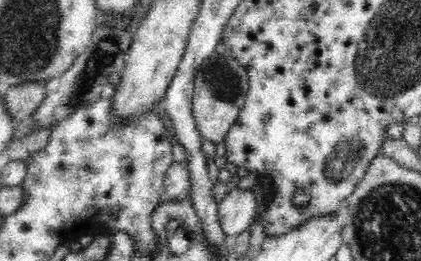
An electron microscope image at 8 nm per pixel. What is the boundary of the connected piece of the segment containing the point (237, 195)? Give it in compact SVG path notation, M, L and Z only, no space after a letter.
M235 186L218 203L221 227L227 236L238 236L254 223L257 199L251 189Z

